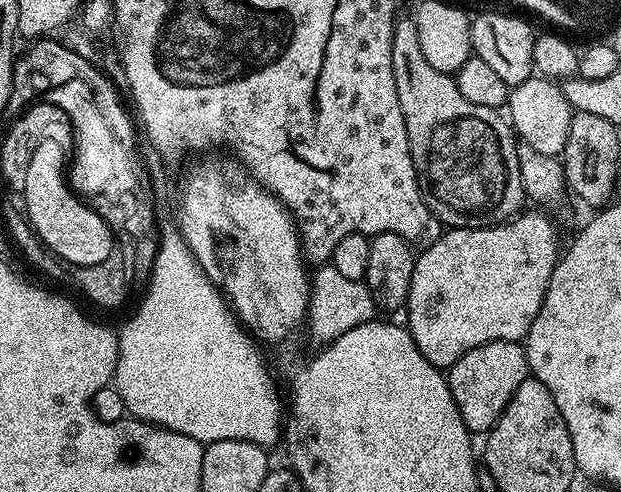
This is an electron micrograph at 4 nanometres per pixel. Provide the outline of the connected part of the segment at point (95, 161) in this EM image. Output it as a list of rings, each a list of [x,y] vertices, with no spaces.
[[[73,79],[46,92],[44,99],[45,102],[64,109],[70,122],[70,131],[72,136],[74,135],[74,155],[72,151],[73,166],[69,168],[68,179],[73,190],[94,208],[95,216],[98,216],[101,211],[126,211],[116,207],[114,197],[110,197],[112,185],[108,185],[108,181],[122,179],[118,177],[120,171],[132,169],[136,159],[131,151],[124,149],[121,141],[116,141],[108,121],[104,121],[104,113],[98,104],[98,96],[94,94],[94,90],[82,79]]]

